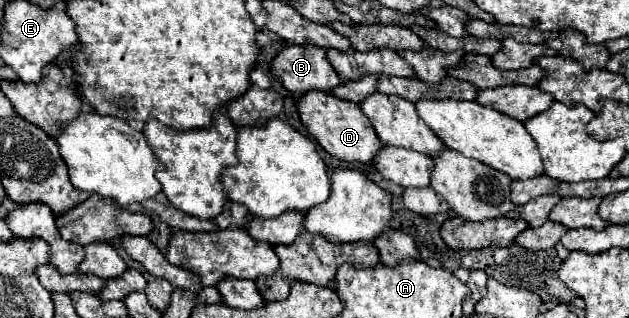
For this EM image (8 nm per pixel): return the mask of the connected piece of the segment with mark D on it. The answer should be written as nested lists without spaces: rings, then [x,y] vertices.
[[[313,90],[307,92],[297,102],[297,108],[299,108],[301,122],[315,136],[321,148],[339,160],[369,164],[381,152],[381,148],[385,148],[385,142],[379,140],[369,118],[363,114],[363,110],[357,104],[339,100],[333,94],[319,94],[319,90]]]

